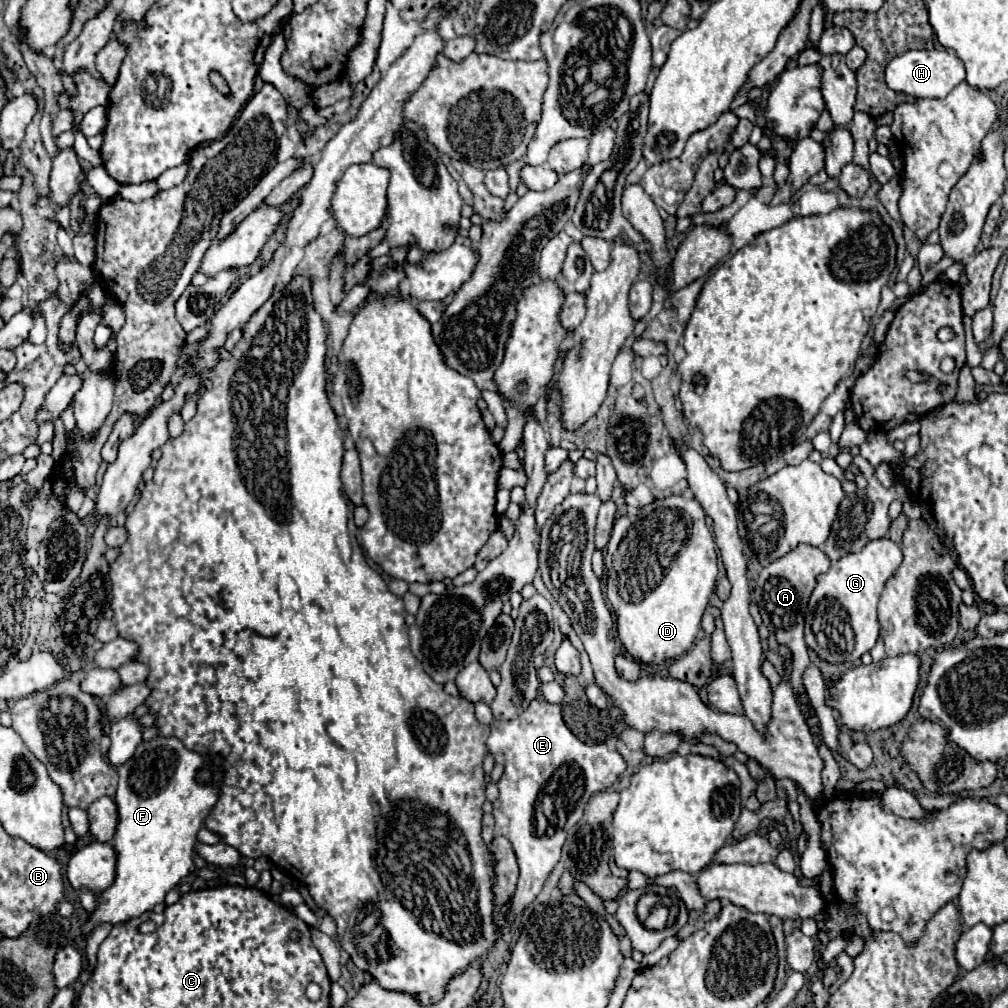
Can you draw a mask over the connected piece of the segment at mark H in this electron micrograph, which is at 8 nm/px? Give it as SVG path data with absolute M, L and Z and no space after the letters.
M948 48L908 50L906 54L890 60L886 66L886 84L896 92L904 92L914 98L944 98L954 86L964 82L964 78L966 68L962 60Z

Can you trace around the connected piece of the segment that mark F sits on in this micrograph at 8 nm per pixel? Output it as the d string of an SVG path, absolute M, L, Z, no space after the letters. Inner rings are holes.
M156 736L148 742L140 742L134 756L126 760L118 768L120 780L116 790L116 804L120 808L120 824L114 836L114 848L116 848L116 880L110 888L106 888L98 898L98 908L90 914L90 920L82 926L84 932L92 932L94 926L100 922L120 924L130 918L136 918L148 910L152 910L156 904L164 902L164 896L168 890L172 890L182 878L186 878L192 872L192 852L196 846L196 836L208 818L208 812L214 808L218 796L220 796L220 784L224 778L224 762L220 754L198 754L194 750L188 750L182 740L176 736ZM210 770L212 780L206 784L200 784L196 780L198 772Z

